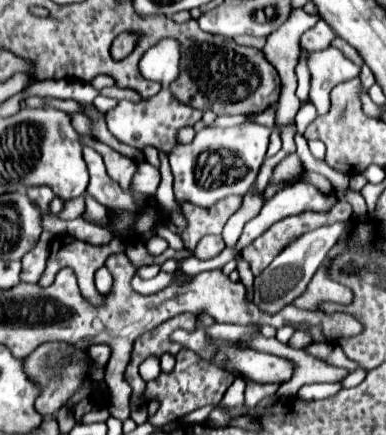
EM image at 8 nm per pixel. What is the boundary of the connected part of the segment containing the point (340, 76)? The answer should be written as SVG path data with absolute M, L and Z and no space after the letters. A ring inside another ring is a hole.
M329 46L309 56L309 72L311 72L309 98L313 100L319 114L327 114L329 112L329 92L337 84L359 76L361 68L355 66L351 60L347 60L341 50Z

